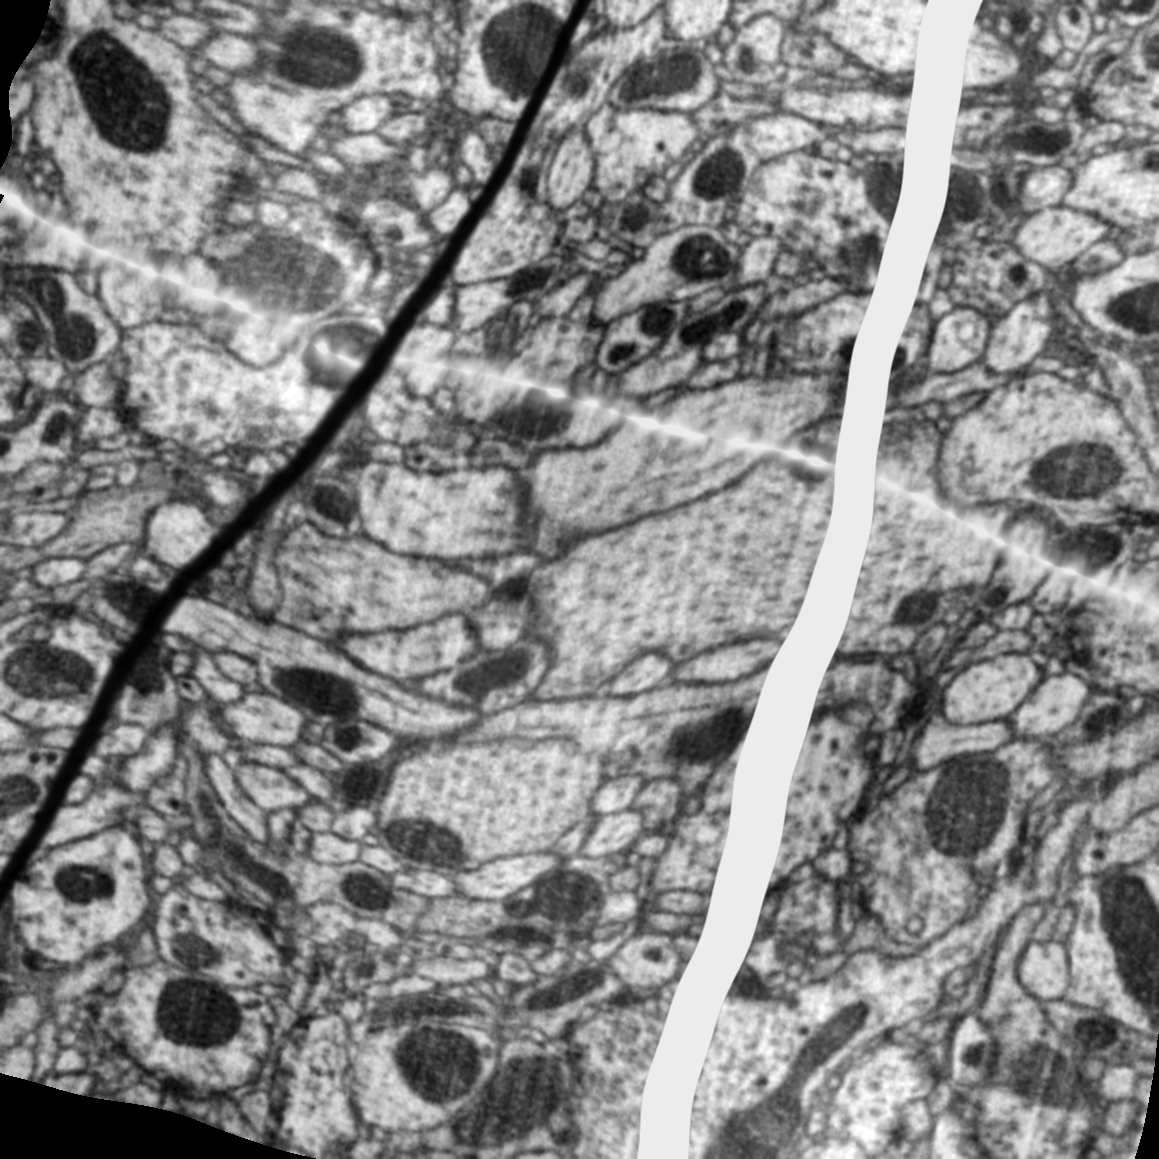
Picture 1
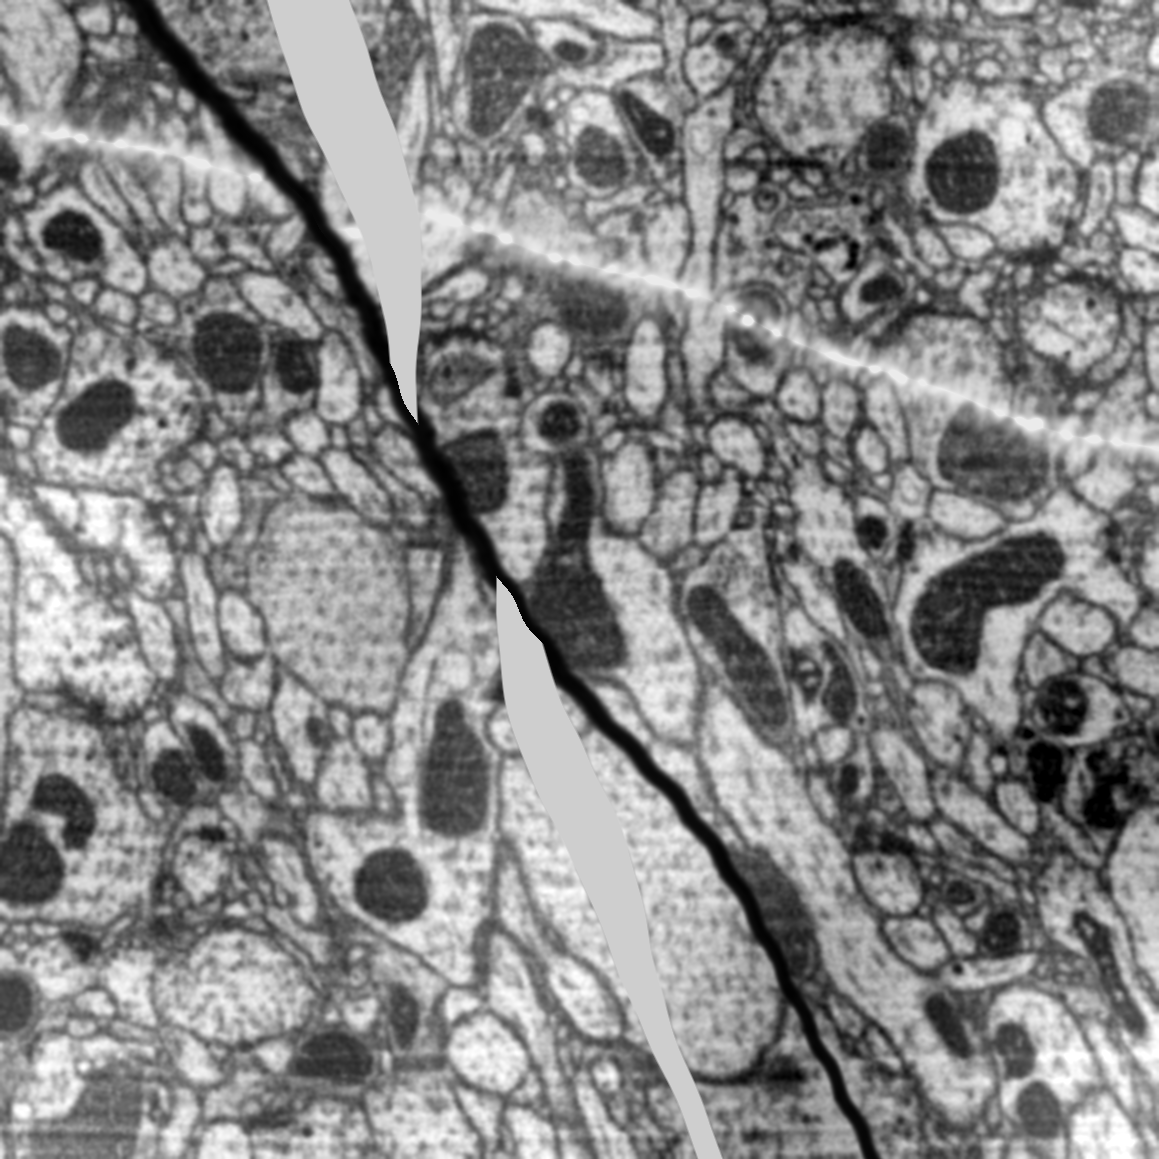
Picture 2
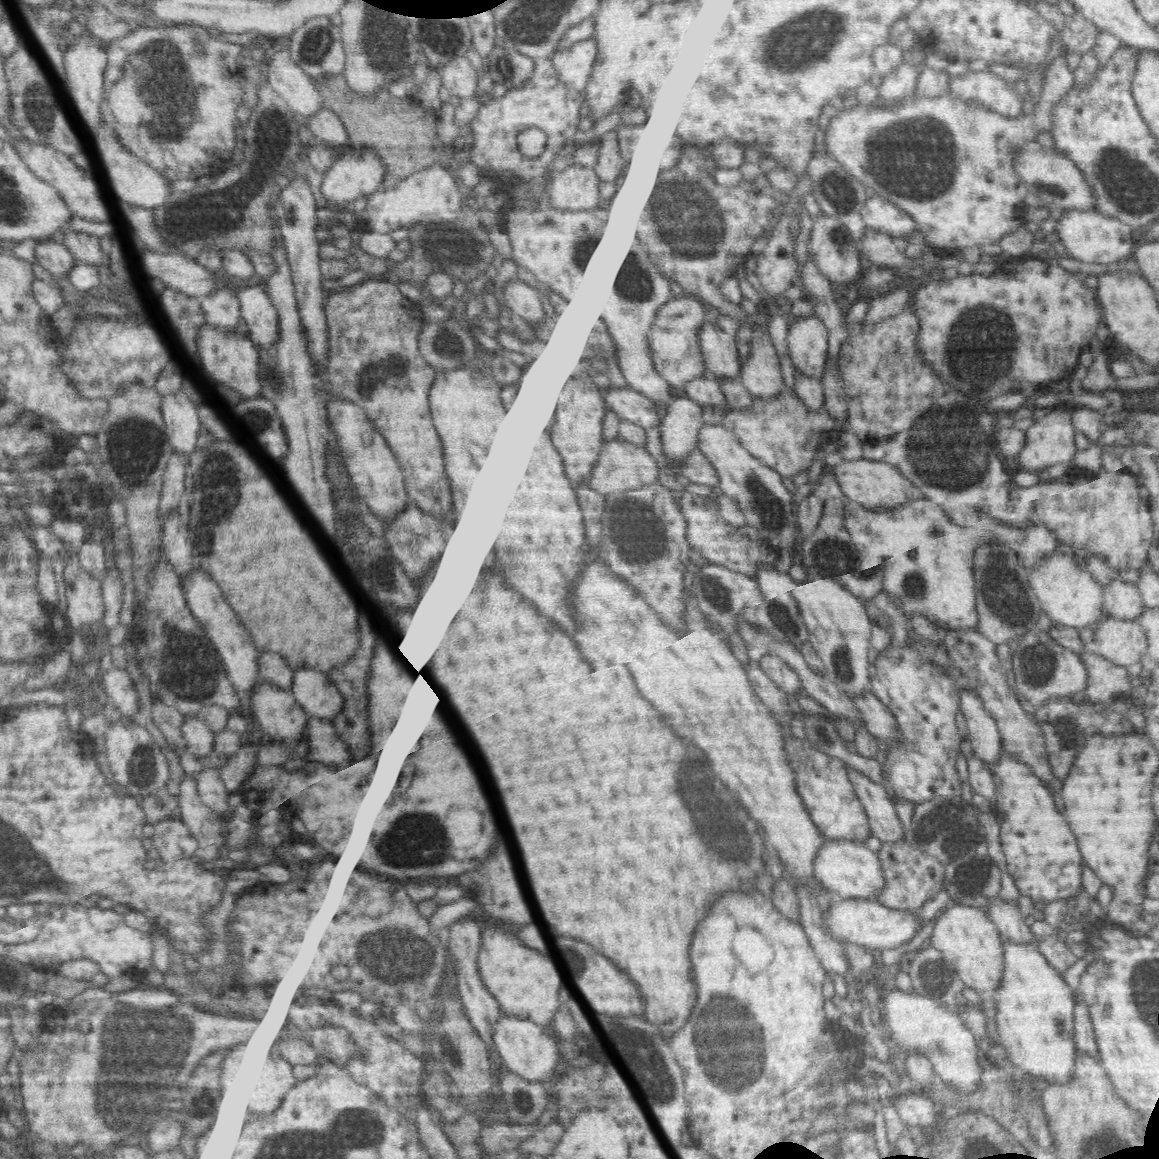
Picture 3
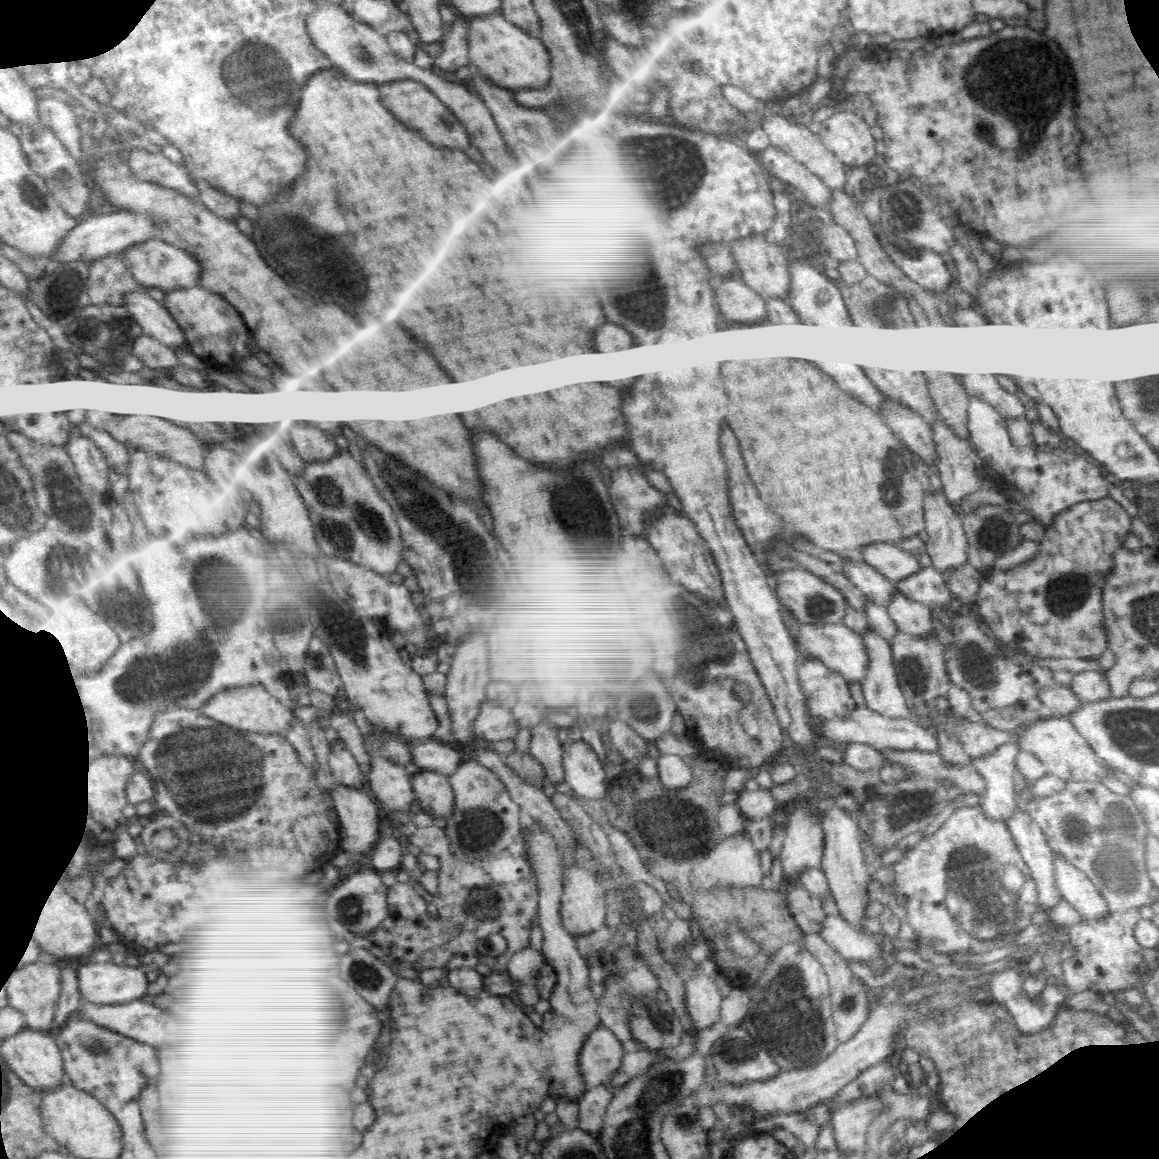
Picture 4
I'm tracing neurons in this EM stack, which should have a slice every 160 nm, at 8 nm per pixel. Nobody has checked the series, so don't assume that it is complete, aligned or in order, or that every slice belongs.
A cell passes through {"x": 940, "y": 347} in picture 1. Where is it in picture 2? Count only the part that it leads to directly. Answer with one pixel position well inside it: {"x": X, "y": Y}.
{"x": 915, "y": 939}

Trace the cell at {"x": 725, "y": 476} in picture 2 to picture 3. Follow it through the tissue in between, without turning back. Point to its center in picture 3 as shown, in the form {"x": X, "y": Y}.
{"x": 685, "y": 418}

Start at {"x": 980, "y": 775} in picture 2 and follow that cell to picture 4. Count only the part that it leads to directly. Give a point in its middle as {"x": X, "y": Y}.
{"x": 117, "y": 456}

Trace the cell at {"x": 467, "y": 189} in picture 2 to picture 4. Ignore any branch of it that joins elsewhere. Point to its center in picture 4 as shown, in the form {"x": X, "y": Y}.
{"x": 807, "y": 912}

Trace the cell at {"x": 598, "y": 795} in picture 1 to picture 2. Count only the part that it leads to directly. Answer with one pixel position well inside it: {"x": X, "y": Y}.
{"x": 372, "y": 732}

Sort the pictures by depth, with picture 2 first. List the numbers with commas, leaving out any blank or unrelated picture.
2, 4, 3, 1

